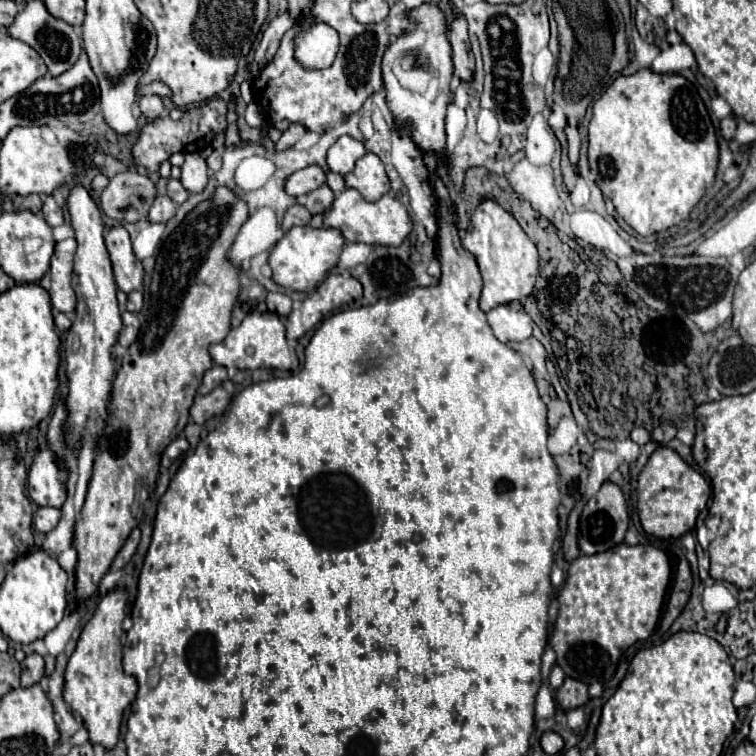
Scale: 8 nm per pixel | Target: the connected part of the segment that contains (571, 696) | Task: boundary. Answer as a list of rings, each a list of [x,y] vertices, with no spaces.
[[[567,677],[565,683],[557,689],[555,699],[557,699],[557,703],[559,703],[559,707],[561,707],[563,711],[577,709],[577,707],[581,707],[581,705],[585,705],[585,703],[589,701],[587,685],[585,685],[583,681],[577,681],[577,679]]]

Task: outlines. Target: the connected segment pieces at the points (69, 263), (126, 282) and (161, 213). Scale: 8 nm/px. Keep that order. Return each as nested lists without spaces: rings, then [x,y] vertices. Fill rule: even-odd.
[[[65,239],[55,245],[55,253],[51,257],[51,305],[71,315],[75,311],[75,291],[71,287],[71,275],[73,275],[73,257],[75,257],[77,241]]]
[[[113,227],[105,231],[105,245],[113,263],[115,283],[123,293],[141,289],[143,285],[143,265],[133,255],[129,233],[123,227]]]
[[[159,195],[155,197],[151,209],[149,209],[149,221],[151,223],[167,223],[177,211],[177,205],[167,197],[167,195]]]

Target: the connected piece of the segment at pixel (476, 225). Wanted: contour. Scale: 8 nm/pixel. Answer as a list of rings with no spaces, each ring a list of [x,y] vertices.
[[[483,201],[475,209],[467,235],[463,239],[463,247],[475,255],[481,269],[483,291],[479,303],[485,313],[497,305],[519,301],[533,293],[537,277],[537,247],[519,227],[515,217],[495,201]]]

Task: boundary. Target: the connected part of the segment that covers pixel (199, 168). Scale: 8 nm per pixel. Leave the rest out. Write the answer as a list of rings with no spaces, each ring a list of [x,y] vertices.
[[[185,153],[185,163],[181,165],[181,179],[183,187],[189,193],[199,193],[205,189],[207,183],[207,163],[199,153]]]

